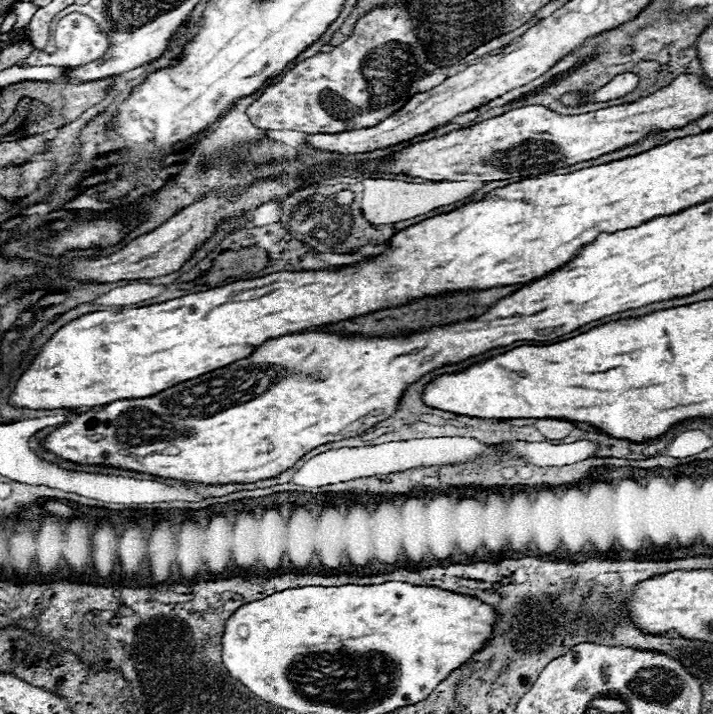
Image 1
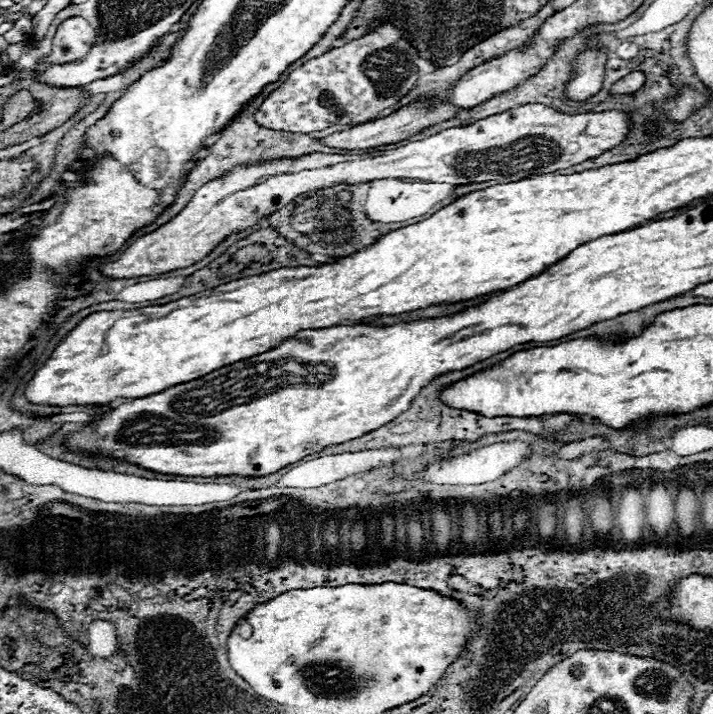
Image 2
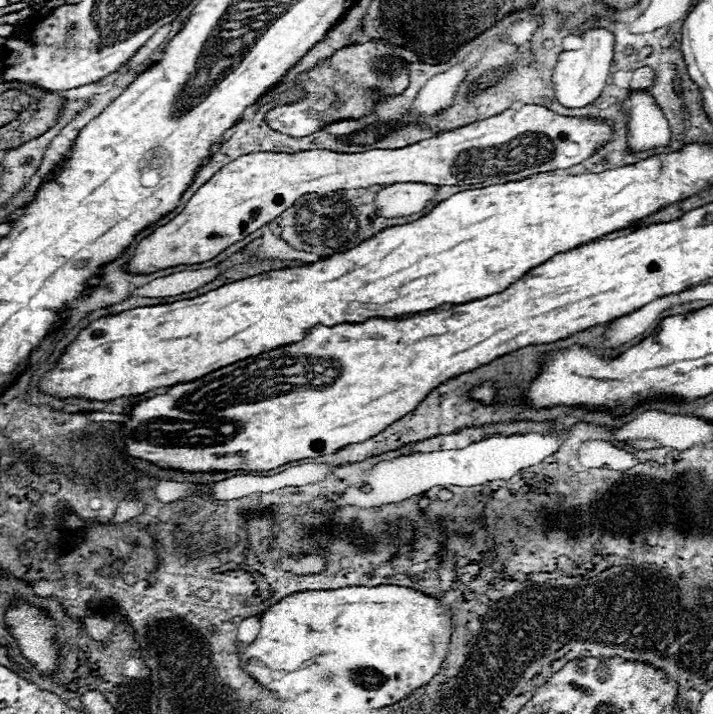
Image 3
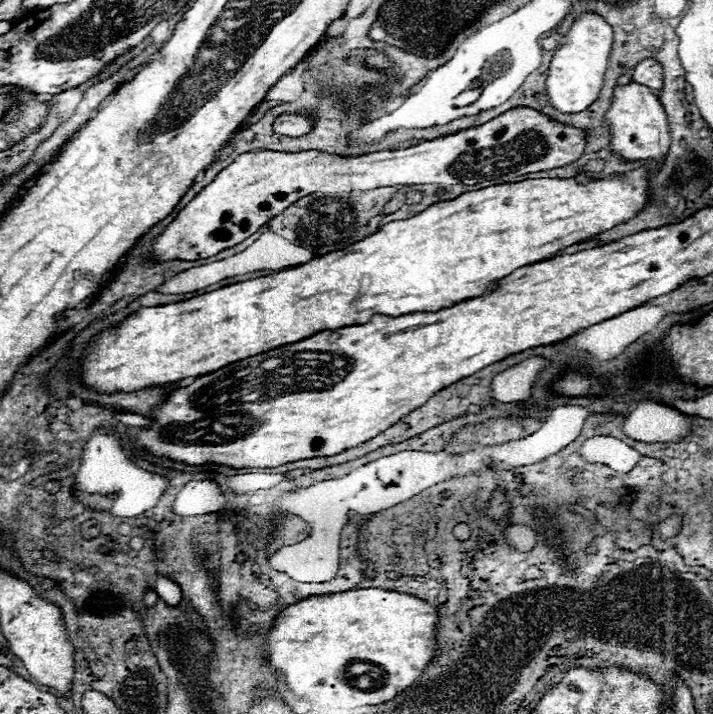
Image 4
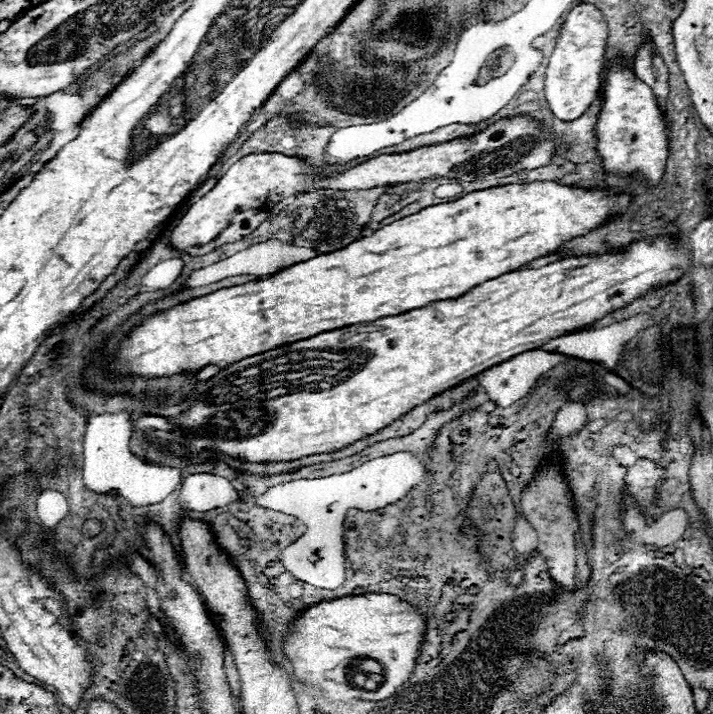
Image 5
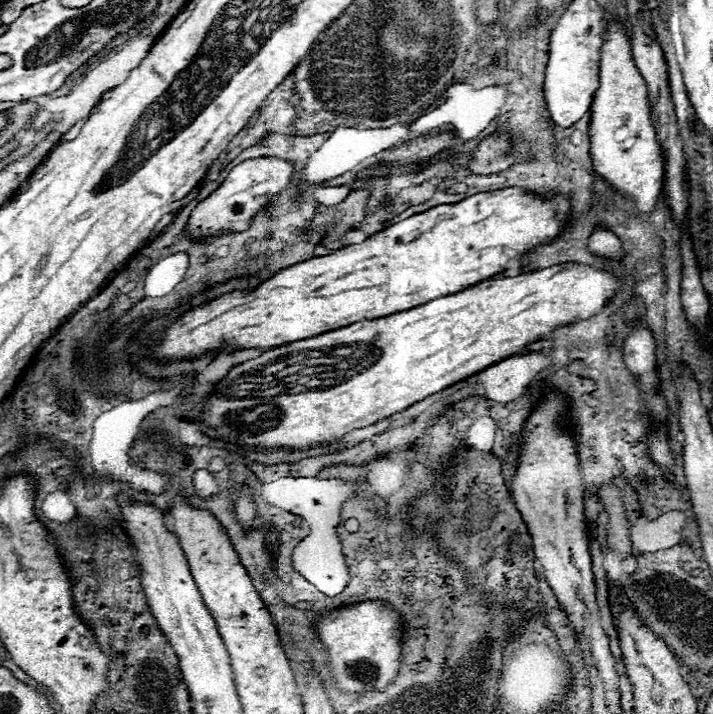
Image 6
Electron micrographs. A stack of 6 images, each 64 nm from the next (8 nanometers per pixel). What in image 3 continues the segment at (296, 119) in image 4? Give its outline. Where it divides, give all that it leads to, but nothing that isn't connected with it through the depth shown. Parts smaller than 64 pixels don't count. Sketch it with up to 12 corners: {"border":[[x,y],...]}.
{"border":[[386,38],[336,50],[296,76],[304,98],[264,122],[308,136],[358,120],[376,92],[408,88],[408,66]]}

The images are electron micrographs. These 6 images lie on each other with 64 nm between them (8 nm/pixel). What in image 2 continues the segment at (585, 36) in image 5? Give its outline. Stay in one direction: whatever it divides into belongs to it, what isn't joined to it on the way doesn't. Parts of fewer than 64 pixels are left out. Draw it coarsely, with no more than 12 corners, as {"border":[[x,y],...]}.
{"border":[[586,52],[568,84],[570,100],[600,92],[606,54]]}

